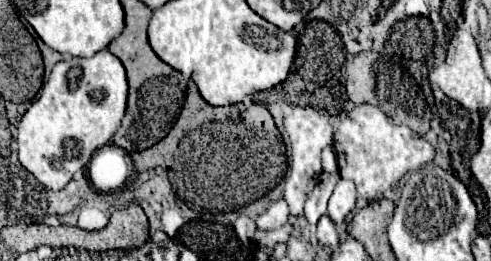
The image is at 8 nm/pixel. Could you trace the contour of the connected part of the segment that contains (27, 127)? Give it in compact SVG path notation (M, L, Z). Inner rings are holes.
M108 49L90 59L72 57L54 65L42 95L18 123L18 159L46 189L60 191L80 171L94 151L104 147L122 123L126 111L126 71Z

